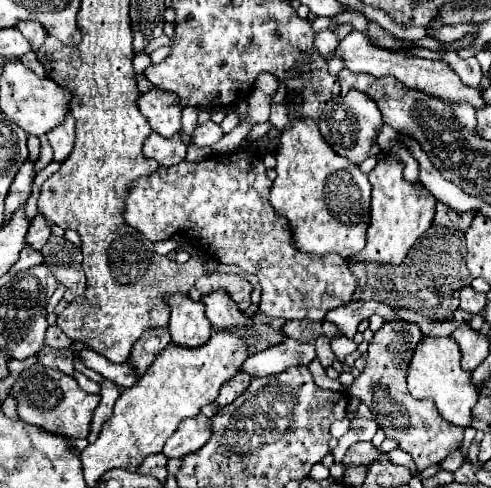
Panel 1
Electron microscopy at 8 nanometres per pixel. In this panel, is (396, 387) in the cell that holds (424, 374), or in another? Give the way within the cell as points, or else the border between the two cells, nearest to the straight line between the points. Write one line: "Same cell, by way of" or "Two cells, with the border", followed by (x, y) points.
Two cells, with the border (424, 336), (419, 342), (418, 347), (415, 348), (406, 371), (407, 388), (413, 398), (431, 399), (435, 403), (439, 414), (445, 420), (464, 428)

